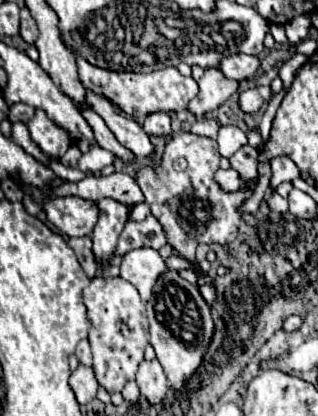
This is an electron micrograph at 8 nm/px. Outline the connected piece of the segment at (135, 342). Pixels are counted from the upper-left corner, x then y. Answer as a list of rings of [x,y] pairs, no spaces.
[[[94,276],[90,286],[84,288],[84,304],[92,322],[88,340],[94,354],[94,374],[110,394],[120,392],[128,380],[134,380],[138,364],[144,360],[144,348],[148,344],[148,318],[144,302],[138,290],[122,278]]]

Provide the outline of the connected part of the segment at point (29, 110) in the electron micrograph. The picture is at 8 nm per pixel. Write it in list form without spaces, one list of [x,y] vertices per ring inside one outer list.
[[[12,104],[8,120],[10,122],[28,122],[34,116],[34,108],[26,104]]]

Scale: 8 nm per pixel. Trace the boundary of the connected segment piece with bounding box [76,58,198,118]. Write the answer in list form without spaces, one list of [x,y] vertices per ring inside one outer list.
[[[76,58],[76,60],[78,60],[80,82],[86,88],[90,88],[90,90],[110,98],[126,116],[132,116],[132,118],[148,116],[152,112],[176,112],[176,110],[184,110],[188,106],[188,102],[198,92],[198,84],[194,82],[194,78],[182,76],[178,72],[178,68],[174,68],[174,66],[168,66],[168,68],[150,72],[150,74],[134,74],[134,72],[112,72],[112,70],[96,68],[96,66],[88,64],[82,58]]]

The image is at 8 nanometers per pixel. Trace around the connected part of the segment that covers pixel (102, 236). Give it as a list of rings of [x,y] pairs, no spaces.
[[[102,198],[98,200],[98,210],[102,210],[102,214],[94,226],[92,250],[104,264],[108,264],[116,248],[118,236],[128,222],[128,206],[114,198]]]

